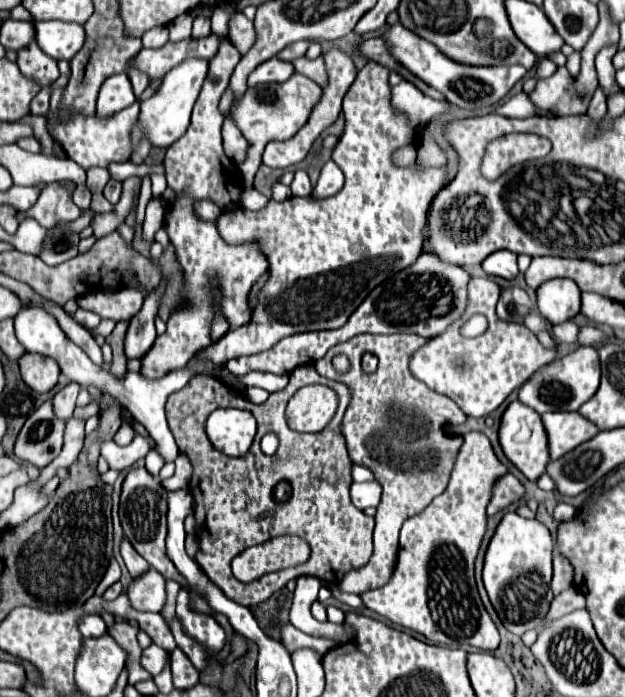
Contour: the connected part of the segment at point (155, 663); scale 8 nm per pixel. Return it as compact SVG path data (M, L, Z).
M149 645L147 649L143 649L143 655L141 655L141 665L149 671L149 673L155 673L159 671L159 645Z

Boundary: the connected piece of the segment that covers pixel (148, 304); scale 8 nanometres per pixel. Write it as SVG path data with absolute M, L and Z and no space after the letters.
M153 293L145 299L141 311L129 321L129 329L127 329L127 337L125 337L125 355L127 359L133 357L143 357L157 333L155 333L155 315L157 315L157 307L159 307L159 297Z

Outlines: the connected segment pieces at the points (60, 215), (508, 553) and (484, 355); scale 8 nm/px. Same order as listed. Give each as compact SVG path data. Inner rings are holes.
M55 181L47 185L33 209L17 213L17 221L31 217L45 229L55 227L59 221L75 221L81 209L73 203L73 191L67 189L67 183L69 181Z
M505 513L485 555L485 565L483 565L483 583L485 589L489 593L489 599L499 615L499 619L503 621L503 625L507 627L507 631L515 633L515 635L523 635L529 629L535 629L547 615L549 611L549 603L553 599L553 593L549 589L551 583L551 551L553 551L553 539L549 529L539 523L537 519L525 519L517 513Z
M471 277L469 309L465 311L465 317L455 321L445 333L429 339L429 343L411 357L411 373L415 373L429 389L451 397L467 417L487 417L493 413L511 391L521 387L533 375L533 371L551 363L555 357L555 351L545 349L527 327L505 323L495 317L499 293L501 289L497 283ZM477 313L489 319L489 327L483 335L467 339L461 335L461 327Z

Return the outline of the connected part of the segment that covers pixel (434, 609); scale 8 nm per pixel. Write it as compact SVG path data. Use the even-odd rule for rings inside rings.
M467 433L449 487L427 509L403 523L393 577L387 585L361 595L365 607L439 645L457 643L485 651L497 649L499 631L477 593L473 565L487 531L485 507L491 501L495 483L505 473L507 467L497 459L491 441L483 433Z

